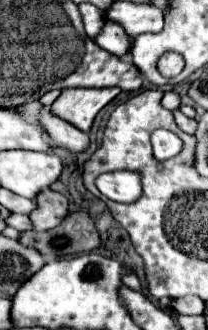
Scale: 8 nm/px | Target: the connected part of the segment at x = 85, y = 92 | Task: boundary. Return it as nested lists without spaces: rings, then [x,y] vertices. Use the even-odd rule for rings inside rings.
[[[69,88],[51,104],[51,114],[73,124],[81,132],[89,132],[97,112],[119,92],[119,88]]]

